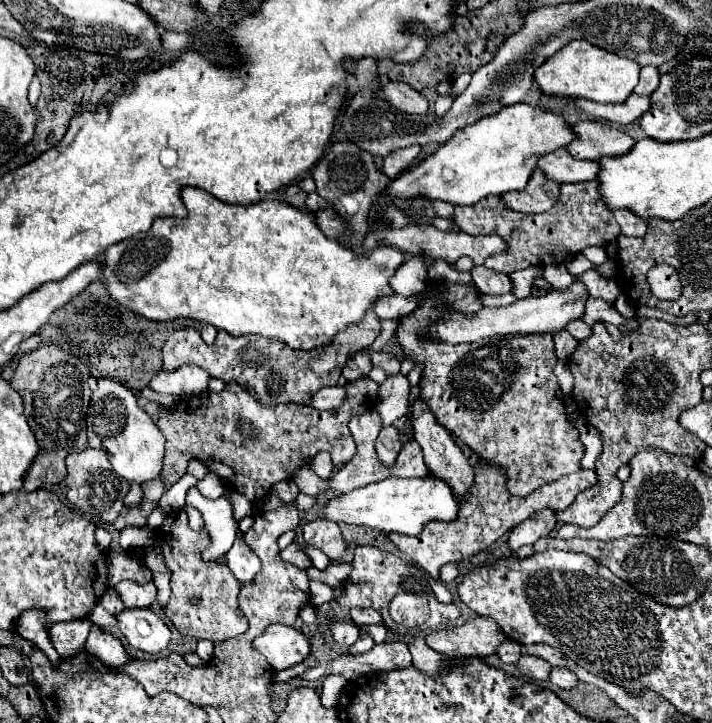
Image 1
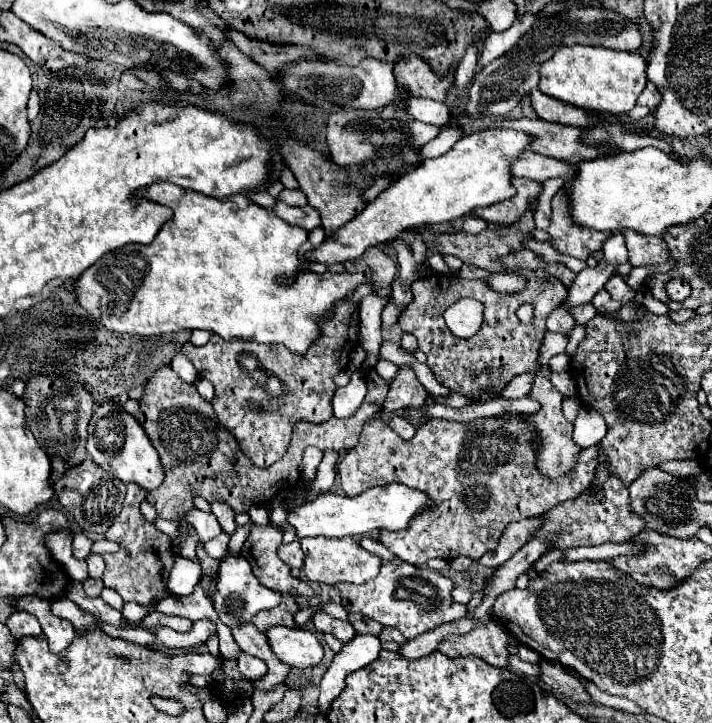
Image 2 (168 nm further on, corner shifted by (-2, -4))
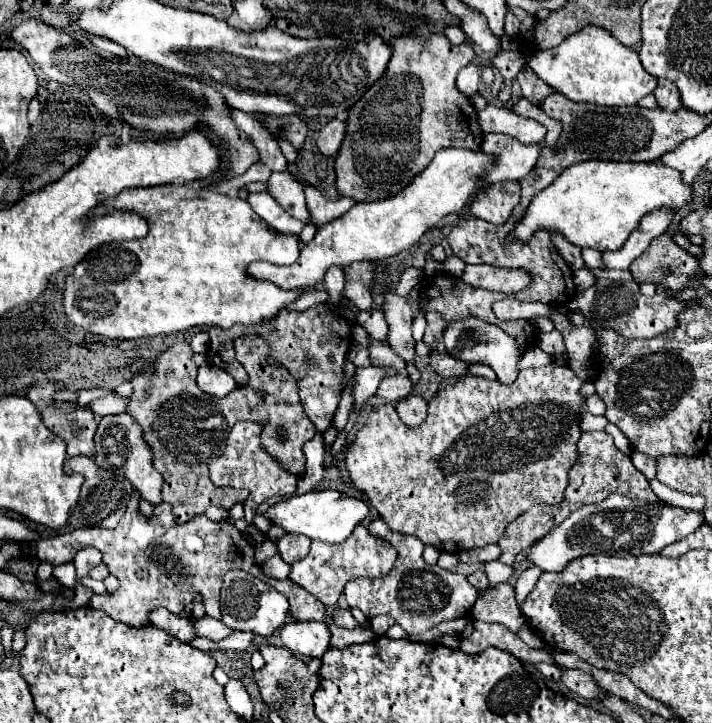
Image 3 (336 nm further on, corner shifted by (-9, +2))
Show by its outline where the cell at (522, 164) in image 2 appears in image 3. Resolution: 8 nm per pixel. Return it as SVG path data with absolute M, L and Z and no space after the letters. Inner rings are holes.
M496 133L484 135L482 149L496 157L496 169L484 175L484 181L490 185L508 179L520 181L536 167L542 155L540 145L532 145L532 143L524 145L518 139L512 139L508 135L496 135Z

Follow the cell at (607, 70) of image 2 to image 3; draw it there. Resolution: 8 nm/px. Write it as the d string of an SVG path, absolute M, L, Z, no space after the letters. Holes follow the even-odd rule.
M584 27L554 49L528 53L526 65L542 81L546 81L568 99L596 103L604 107L636 105L656 87L656 77L652 77L642 67L638 53L632 47L624 47L622 43L618 43L618 39L614 39L612 35L608 35L608 31L600 27Z

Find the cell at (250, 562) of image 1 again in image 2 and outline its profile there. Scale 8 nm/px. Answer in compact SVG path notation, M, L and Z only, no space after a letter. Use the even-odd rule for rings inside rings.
M241 555L239 557L227 557L225 561L221 561L219 575L217 575L217 593L213 595L213 607L219 615L219 619L229 629L251 623L253 615L257 615L259 611L265 611L265 609L273 609L279 603L281 603L281 593L261 585L257 581L257 577L253 577L251 565L245 557L241 557Z

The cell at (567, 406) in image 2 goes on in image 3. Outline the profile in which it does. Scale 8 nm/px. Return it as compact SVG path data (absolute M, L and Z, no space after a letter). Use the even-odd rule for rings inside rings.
M588 411L580 413L580 429L582 431L598 431L598 429L604 429L606 423L608 423L606 417L594 417Z

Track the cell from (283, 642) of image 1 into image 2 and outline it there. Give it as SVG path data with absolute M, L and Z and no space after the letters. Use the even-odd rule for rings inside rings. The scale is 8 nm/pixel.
M271 627L267 631L273 653L287 665L297 669L315 667L323 657L319 639L301 627Z

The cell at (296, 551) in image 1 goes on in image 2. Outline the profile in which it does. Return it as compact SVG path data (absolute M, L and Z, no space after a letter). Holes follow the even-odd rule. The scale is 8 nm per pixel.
M295 539L293 543L289 543L289 545L279 545L279 557L281 557L291 569L301 569L301 567L303 567L303 559L305 559L305 555L303 555L301 545L299 545L297 539Z

